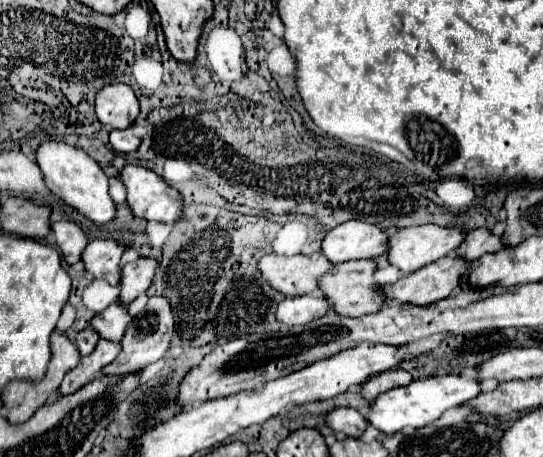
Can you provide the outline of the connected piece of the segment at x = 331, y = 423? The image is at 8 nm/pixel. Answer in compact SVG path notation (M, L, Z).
M336 407L326 415L326 423L334 433L346 433L348 437L360 437L366 429L366 419L352 407Z

